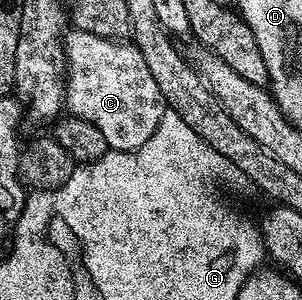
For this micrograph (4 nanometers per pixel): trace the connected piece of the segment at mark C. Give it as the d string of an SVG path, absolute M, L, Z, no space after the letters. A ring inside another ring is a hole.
M75 29L65 36L64 48L65 110L73 118L96 125L115 151L144 145L160 125L164 100L140 49L130 41L105 39Z

